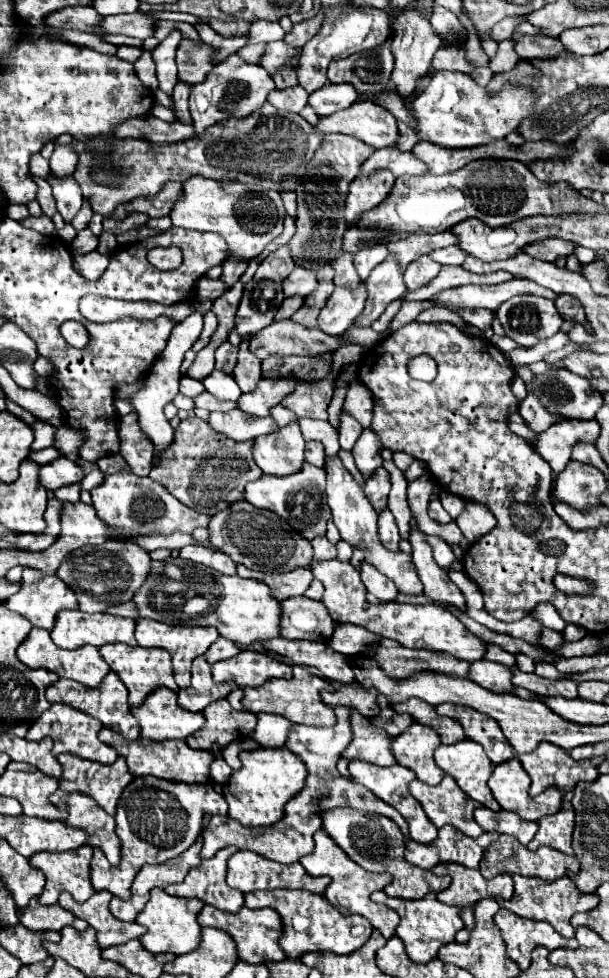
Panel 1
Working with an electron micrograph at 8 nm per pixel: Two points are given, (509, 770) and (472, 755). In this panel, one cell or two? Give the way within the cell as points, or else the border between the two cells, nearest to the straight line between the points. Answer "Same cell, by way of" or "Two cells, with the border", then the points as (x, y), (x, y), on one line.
Two cells, with the border (495, 766), (493, 768), (491, 777), (488, 781), (488, 787), (492, 790), (494, 799), (496, 799), (496, 801), (500, 804), (501, 810)

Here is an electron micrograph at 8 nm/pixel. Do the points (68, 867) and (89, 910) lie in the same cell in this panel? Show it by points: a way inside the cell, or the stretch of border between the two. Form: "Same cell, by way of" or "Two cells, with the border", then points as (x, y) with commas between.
Two cells, with the border (57, 904), (60, 893), (68, 892), (69, 896), (74, 898), (74, 901), (84, 903), (84, 901), (87, 901), (94, 895), (95, 891)

